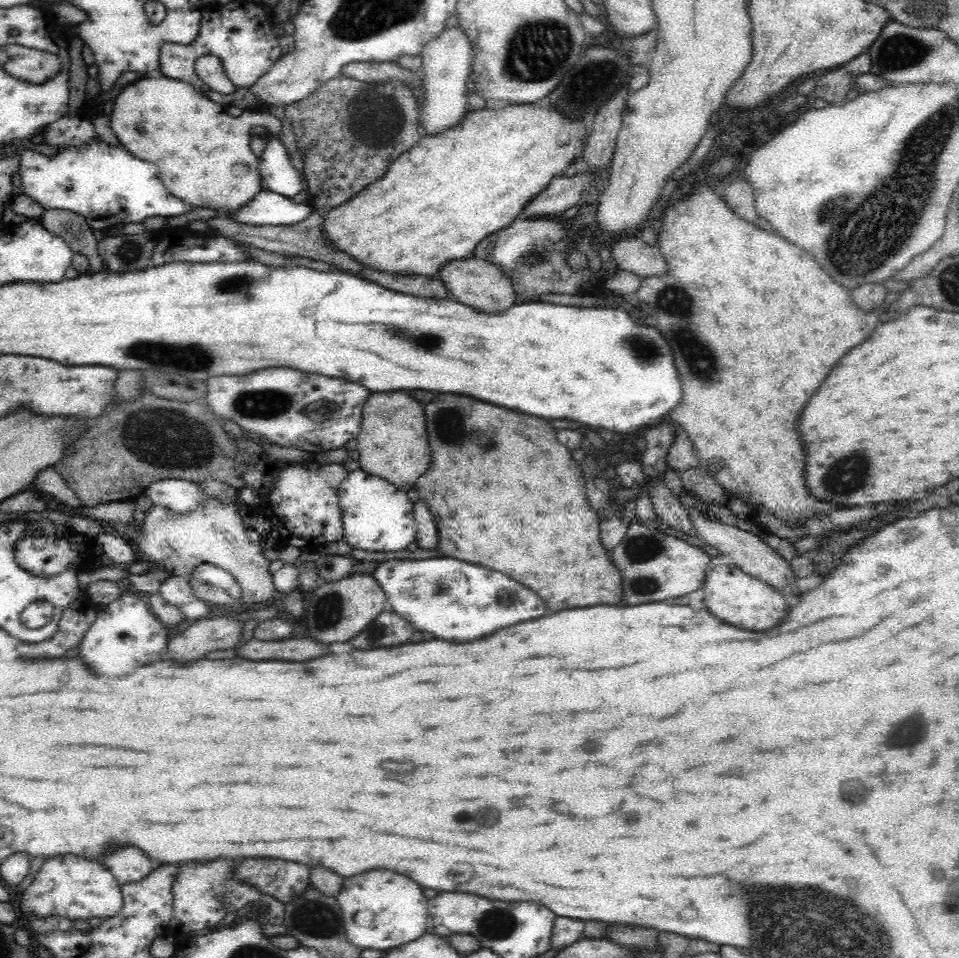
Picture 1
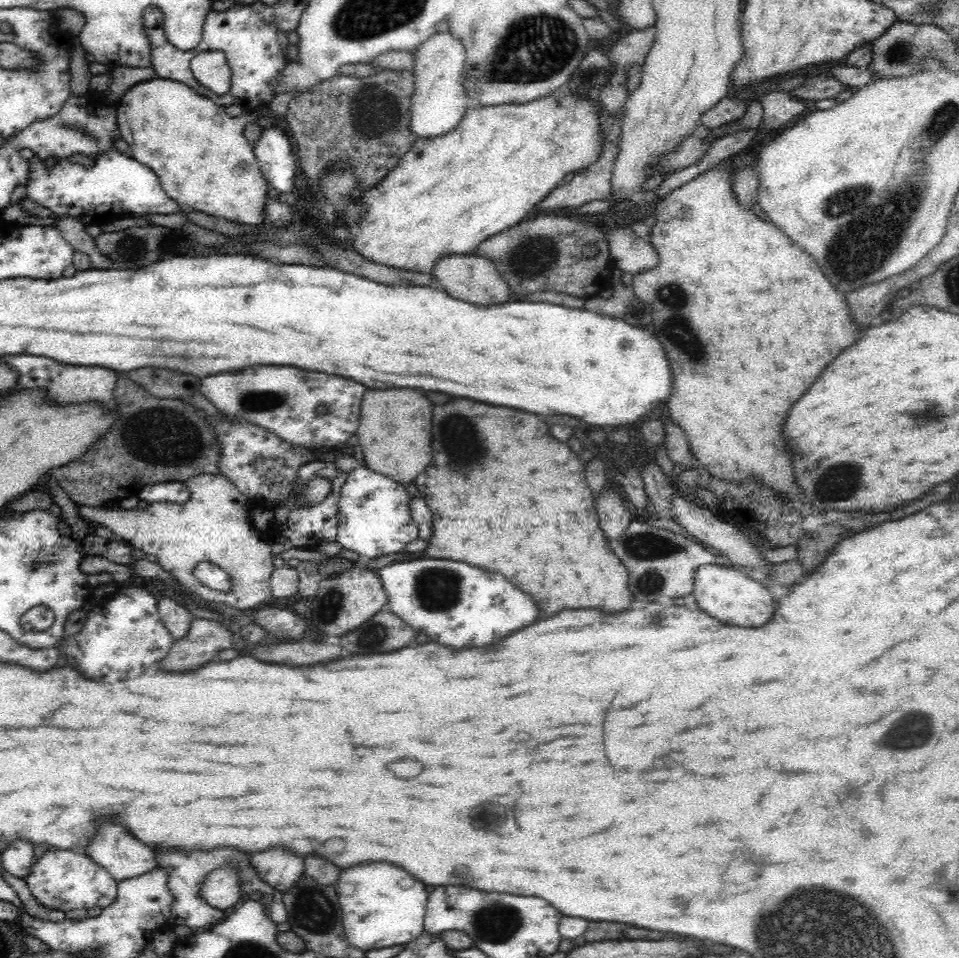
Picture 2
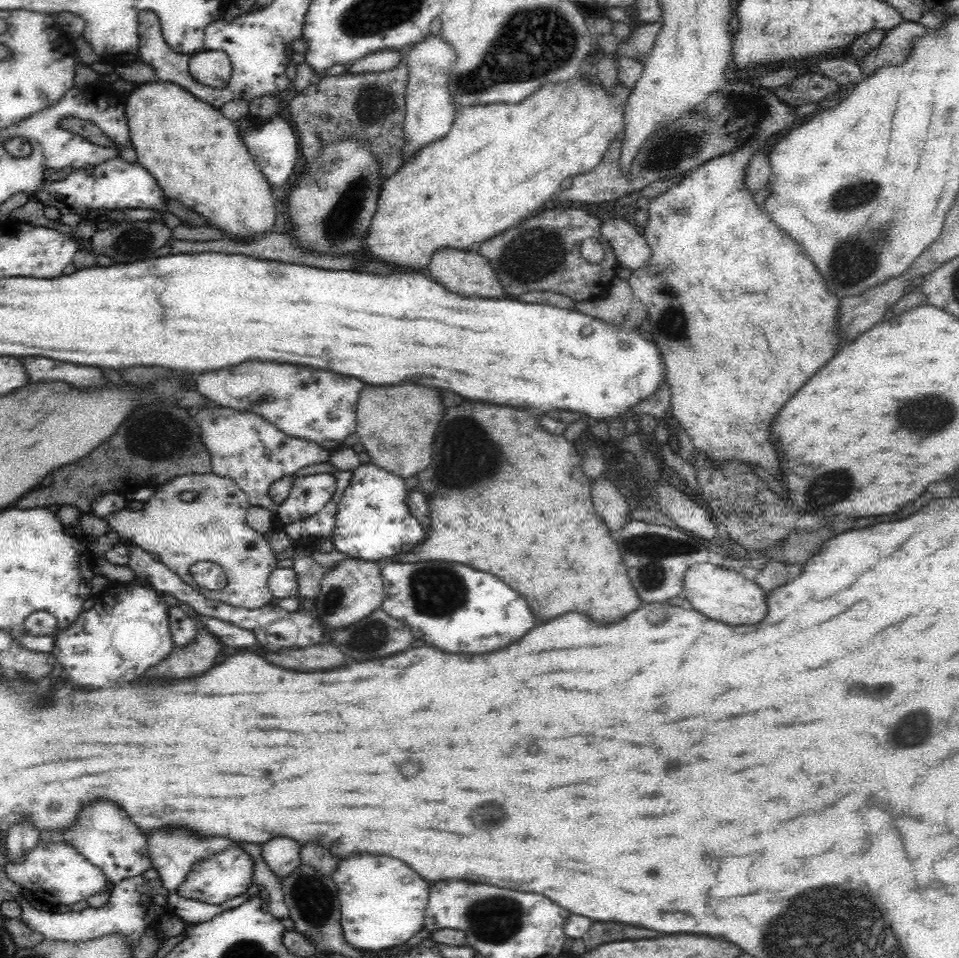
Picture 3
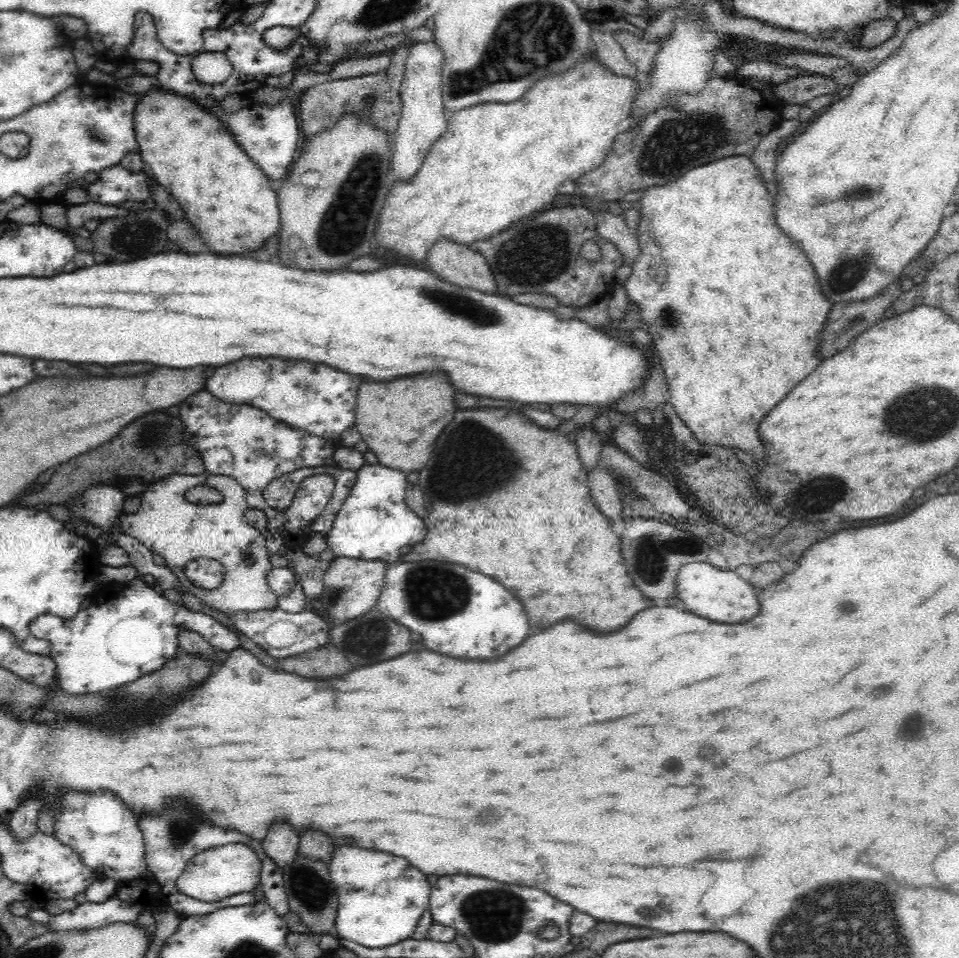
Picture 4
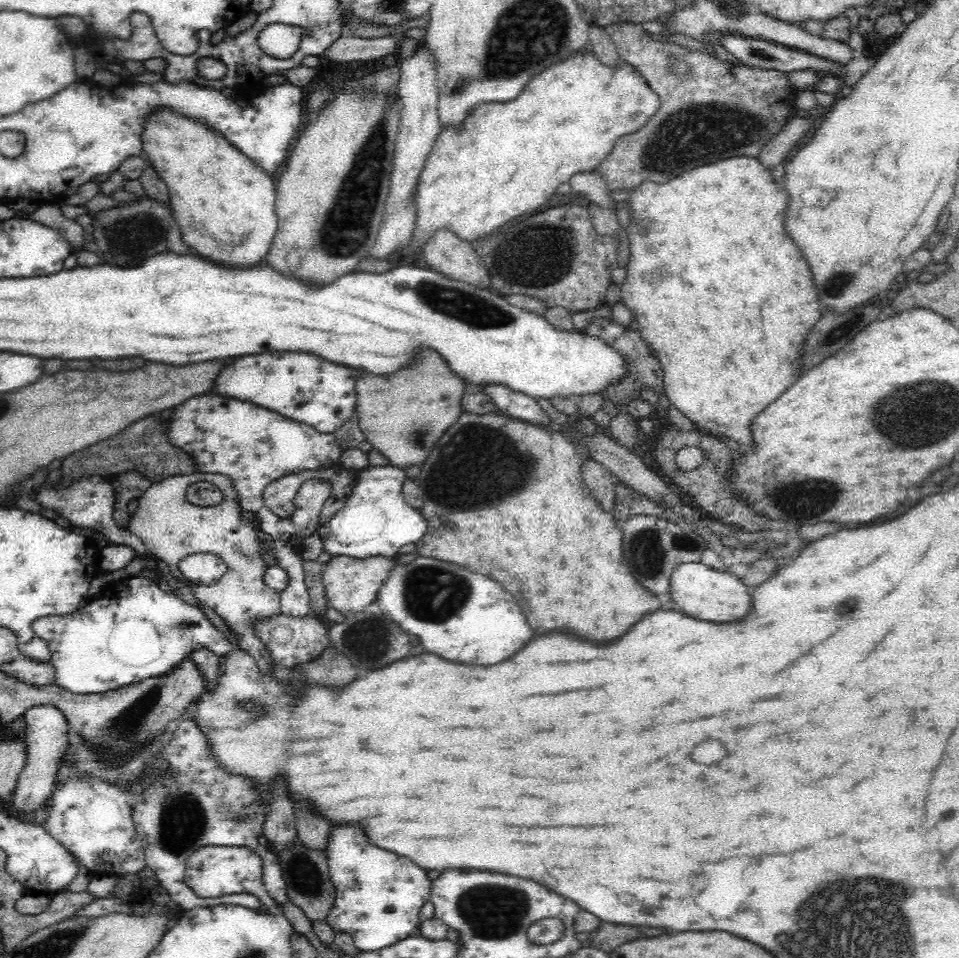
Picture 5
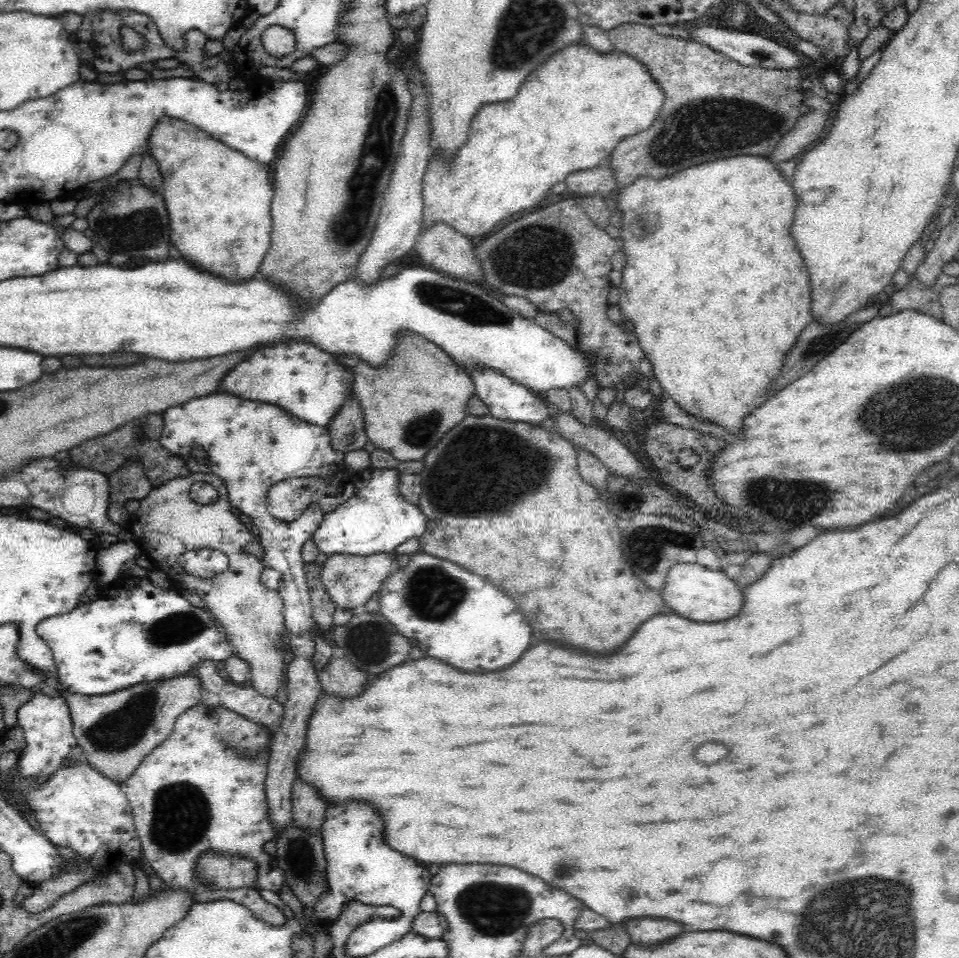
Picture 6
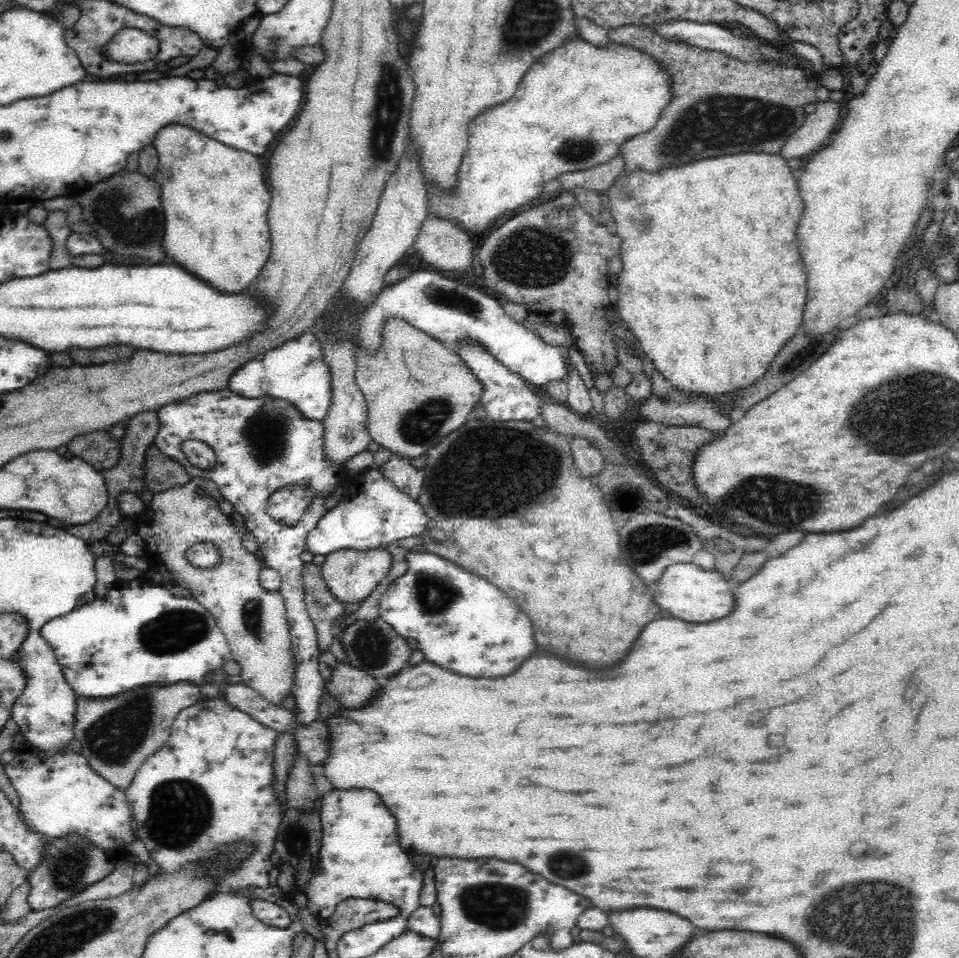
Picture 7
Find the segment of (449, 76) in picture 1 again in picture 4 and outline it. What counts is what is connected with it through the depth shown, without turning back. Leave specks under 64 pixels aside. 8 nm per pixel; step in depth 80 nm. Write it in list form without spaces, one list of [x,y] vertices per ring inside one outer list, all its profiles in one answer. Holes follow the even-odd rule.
[[[435,40],[429,42],[418,41],[408,50],[408,56],[405,62],[406,74],[404,82],[401,86],[401,117],[397,126],[395,139],[391,150],[391,179],[408,180],[416,174],[416,170],[420,168],[422,160],[430,146],[440,138],[441,134],[447,129],[447,114],[444,108],[442,86],[442,70],[443,67],[443,52],[436,45]]]

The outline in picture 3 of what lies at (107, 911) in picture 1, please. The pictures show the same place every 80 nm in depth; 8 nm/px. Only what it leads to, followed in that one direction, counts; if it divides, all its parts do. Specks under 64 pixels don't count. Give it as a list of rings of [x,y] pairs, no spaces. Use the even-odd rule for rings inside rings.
[[[54,842],[54,844],[48,845],[37,844],[31,851],[26,852],[20,860],[17,860],[16,863],[11,862],[10,855],[6,854],[6,850],[2,850],[2,853],[5,854],[7,858],[6,872],[8,878],[17,885],[29,888],[36,899],[47,907],[53,908],[56,905],[70,907],[71,905],[83,902],[83,900],[87,902],[89,898],[101,891],[110,892],[110,895],[112,894],[114,884],[106,874],[104,874],[104,871],[90,864],[80,852],[68,844],[62,844],[62,842],[60,842],[60,844]]]

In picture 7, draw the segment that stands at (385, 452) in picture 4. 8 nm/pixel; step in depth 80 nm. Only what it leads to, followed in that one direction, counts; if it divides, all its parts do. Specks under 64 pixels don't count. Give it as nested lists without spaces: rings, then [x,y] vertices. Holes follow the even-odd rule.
[[[404,319],[386,320],[381,334],[384,336],[381,338],[384,342],[376,354],[366,352],[364,347],[355,349],[356,386],[360,388],[366,398],[364,401],[368,404],[367,430],[371,441],[388,449],[394,456],[418,458],[426,455],[446,434],[451,434],[466,422],[466,416],[483,396],[483,383],[472,374],[456,350],[448,350],[446,346],[426,336]]]

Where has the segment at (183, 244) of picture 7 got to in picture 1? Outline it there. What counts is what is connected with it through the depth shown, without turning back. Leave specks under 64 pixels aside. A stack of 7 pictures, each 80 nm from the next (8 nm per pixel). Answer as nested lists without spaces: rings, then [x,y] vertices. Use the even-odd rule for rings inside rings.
[[[163,75],[142,77],[126,85],[112,102],[114,110],[109,115],[109,122],[118,141],[132,156],[154,162],[160,168],[160,180],[170,194],[184,200],[186,204],[216,208],[221,215],[230,215],[264,189],[258,173],[259,160],[250,150],[250,128],[278,128],[280,120],[270,111],[244,110],[241,116],[232,117],[224,105],[212,102],[190,84],[172,81]]]

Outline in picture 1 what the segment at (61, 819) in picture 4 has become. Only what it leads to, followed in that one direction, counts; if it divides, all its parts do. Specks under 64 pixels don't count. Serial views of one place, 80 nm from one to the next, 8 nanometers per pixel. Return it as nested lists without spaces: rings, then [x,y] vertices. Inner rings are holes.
[[[114,848],[104,858],[104,864],[112,870],[115,879],[120,885],[140,882],[144,874],[154,870],[148,856],[138,848]]]

